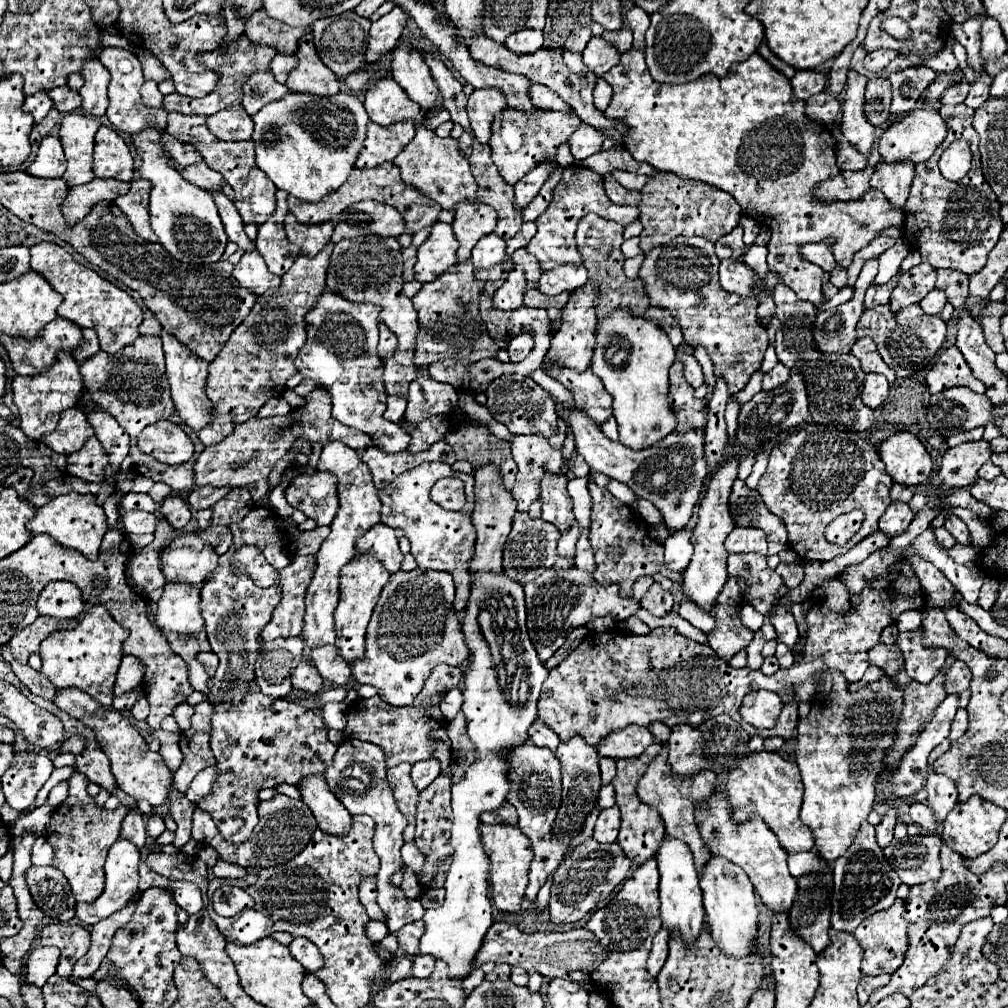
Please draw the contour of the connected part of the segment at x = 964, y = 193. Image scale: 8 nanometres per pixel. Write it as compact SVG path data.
M942 105L940 115L944 117L948 131L946 141L936 149L936 153L916 165L916 175L912 183L910 197L906 201L904 213L904 231L902 239L912 245L922 261L928 261L934 269L956 269L964 275L974 275L984 269L986 255L996 245L1002 223L1000 223L1000 203L986 183L982 169L970 169L970 173L962 181L948 181L942 177L938 167L938 161L947 147L956 139L966 139L970 143L973 153L978 152L979 136L972 127L974 109L968 109L968 105Z

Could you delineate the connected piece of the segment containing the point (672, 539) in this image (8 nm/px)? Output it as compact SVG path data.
M684 527L684 531L670 531L670 537L664 543L664 565L670 571L684 571L690 557L692 557L692 543L690 543L692 529Z

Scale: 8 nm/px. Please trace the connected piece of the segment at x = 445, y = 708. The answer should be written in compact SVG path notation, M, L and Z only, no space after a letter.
M454 687L454 689L450 689L448 693L446 693L446 697L442 699L442 703L440 703L440 711L444 713L444 719L446 721L452 721L454 717L456 717L456 713L460 711L460 707L462 707L462 691L458 689L458 687Z

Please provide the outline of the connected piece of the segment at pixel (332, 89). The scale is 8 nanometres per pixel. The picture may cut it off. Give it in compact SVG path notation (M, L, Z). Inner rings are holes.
M308 31L298 41L298 49L294 55L298 57L298 65L290 71L286 81L286 87L290 91L320 96L332 96L340 91L338 77L328 67L324 67L324 63L320 63L320 57L312 41L312 31Z

